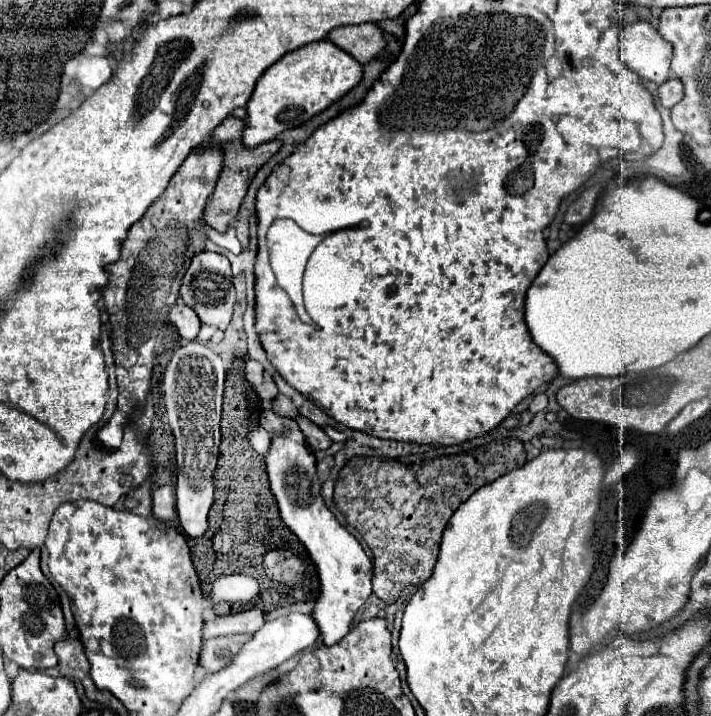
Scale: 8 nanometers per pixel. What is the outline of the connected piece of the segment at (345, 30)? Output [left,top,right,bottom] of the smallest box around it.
[328,24,386,64]

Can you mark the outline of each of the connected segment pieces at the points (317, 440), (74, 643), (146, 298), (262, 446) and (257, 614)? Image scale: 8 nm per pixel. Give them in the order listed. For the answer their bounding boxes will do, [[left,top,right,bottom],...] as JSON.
[[294,416,332,450],[54,638,90,680],[98,144,222,450],[250,428,270,454],[204,606,264,638]]

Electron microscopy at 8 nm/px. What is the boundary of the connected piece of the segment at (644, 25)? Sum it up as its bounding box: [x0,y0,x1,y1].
[620,20,672,84]

